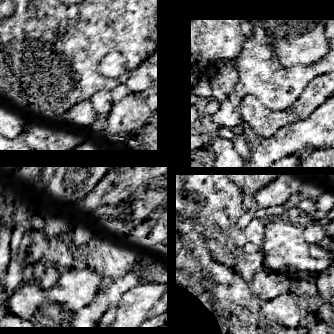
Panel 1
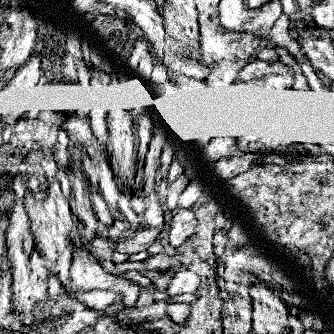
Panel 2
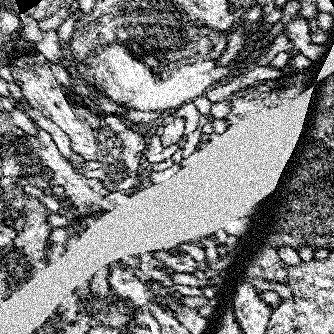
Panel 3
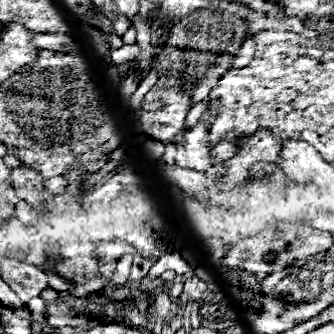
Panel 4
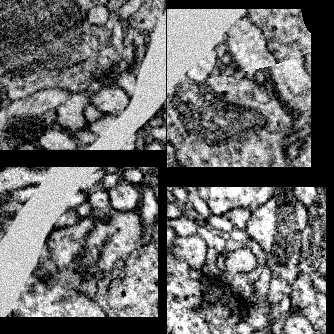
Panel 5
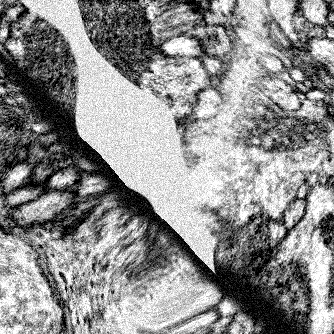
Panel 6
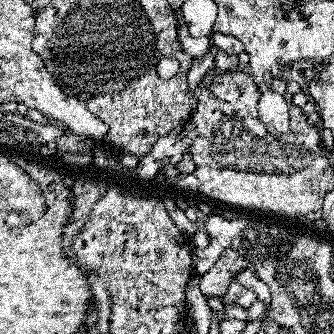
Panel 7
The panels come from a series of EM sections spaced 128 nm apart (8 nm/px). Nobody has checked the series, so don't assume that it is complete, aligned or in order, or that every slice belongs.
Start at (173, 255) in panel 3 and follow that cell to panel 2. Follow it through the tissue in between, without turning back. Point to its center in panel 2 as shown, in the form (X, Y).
(120, 123)

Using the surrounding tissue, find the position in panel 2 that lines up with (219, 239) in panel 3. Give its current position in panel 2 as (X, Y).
(171, 166)

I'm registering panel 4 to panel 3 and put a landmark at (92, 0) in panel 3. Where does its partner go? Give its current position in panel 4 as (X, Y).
(20, 150)

